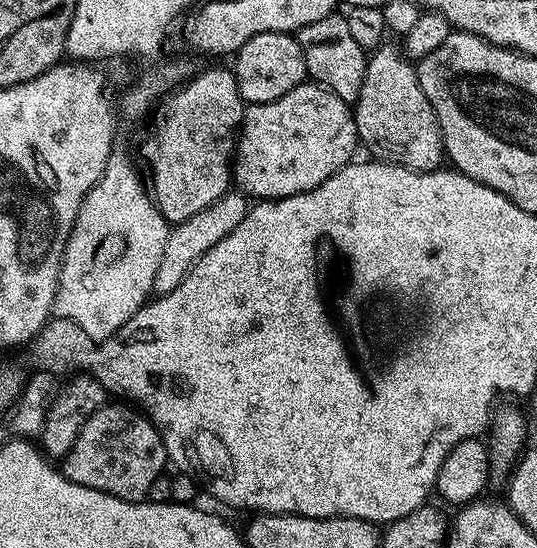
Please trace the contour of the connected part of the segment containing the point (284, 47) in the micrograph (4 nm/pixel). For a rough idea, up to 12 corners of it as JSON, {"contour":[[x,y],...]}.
{"contour":[[258,33],[234,54],[247,105],[308,80],[289,33]]}

